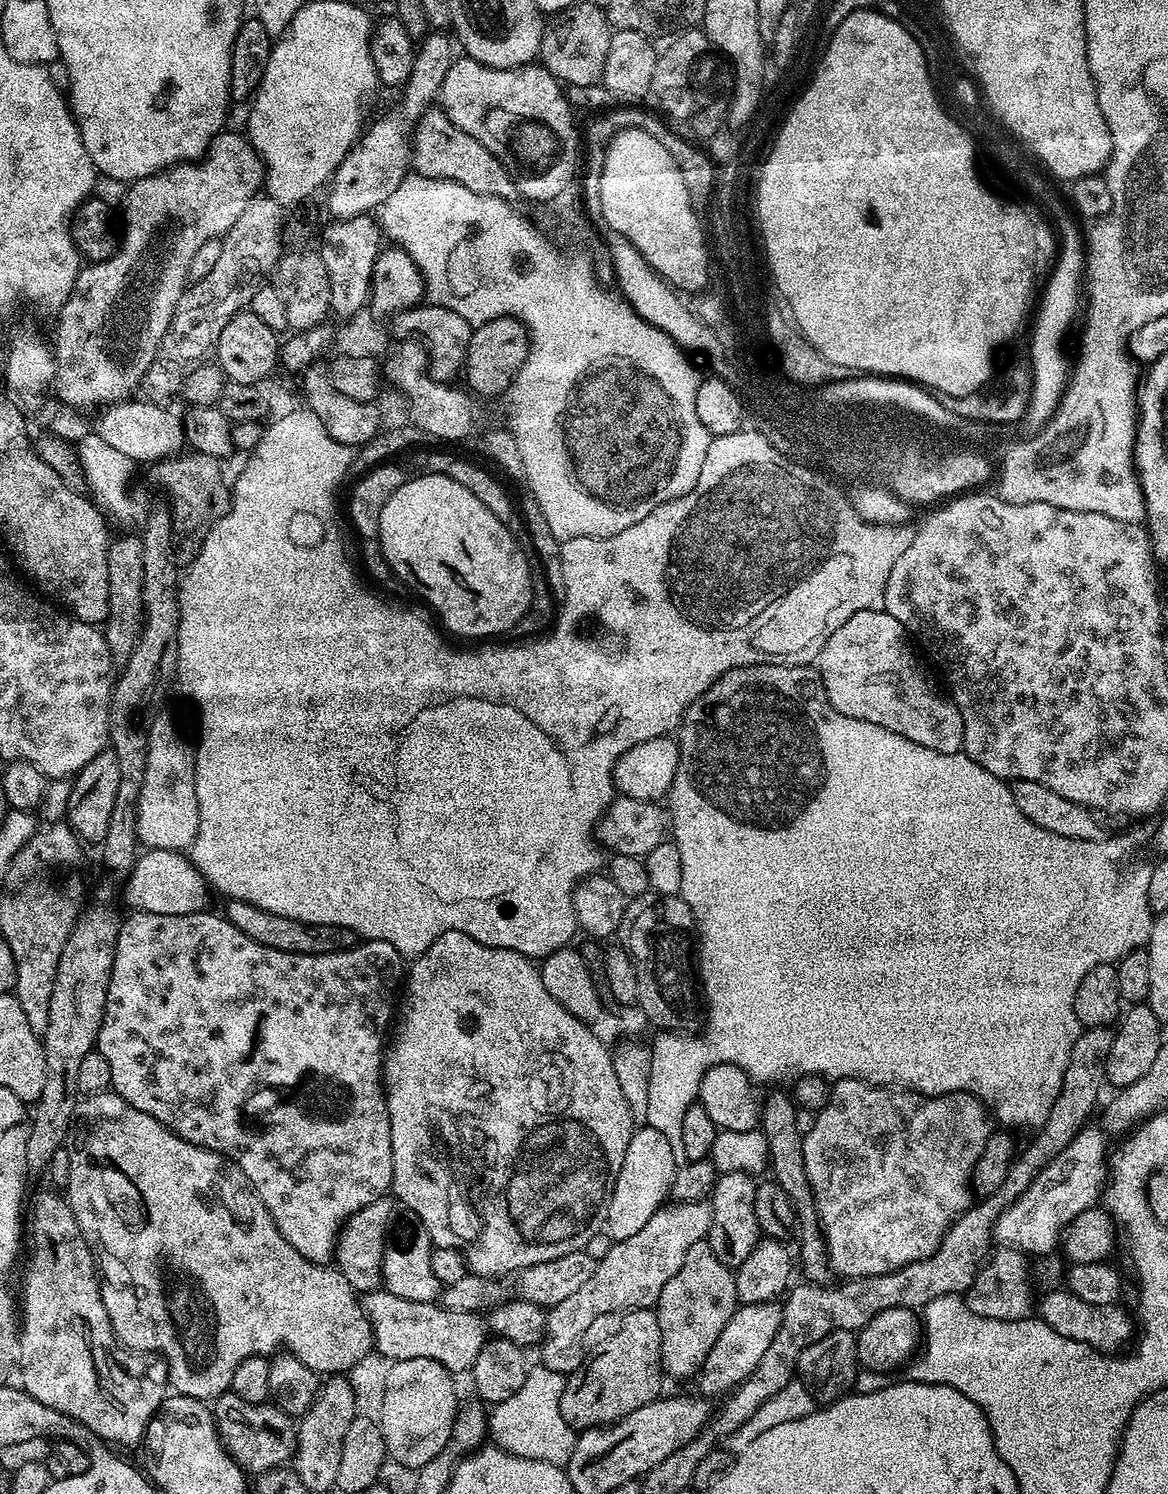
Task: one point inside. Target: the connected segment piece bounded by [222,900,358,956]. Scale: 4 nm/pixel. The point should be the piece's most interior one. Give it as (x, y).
(271, 930)

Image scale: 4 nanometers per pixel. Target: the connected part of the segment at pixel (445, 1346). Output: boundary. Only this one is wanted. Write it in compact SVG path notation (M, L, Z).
M392 1290L363 1293L362 1303L372 1327L375 1351L380 1351L388 1362L406 1358L430 1358L453 1374L467 1373L472 1369L478 1358L478 1350L486 1339L483 1315L446 1310L439 1303L424 1298L407 1300L404 1296L407 1295Z

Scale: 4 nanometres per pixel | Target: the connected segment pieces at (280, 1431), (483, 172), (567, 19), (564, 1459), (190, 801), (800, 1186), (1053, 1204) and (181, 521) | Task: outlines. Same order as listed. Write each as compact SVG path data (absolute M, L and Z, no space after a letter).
M229 1390L216 1397L211 1410L225 1450L245 1473L268 1472L271 1468L287 1465L293 1459L296 1450L294 1420L275 1404L252 1404L248 1400L238 1398L238 1394Z
M429 110L416 123L412 134L411 162L415 175L435 180L449 180L458 186L466 186L466 190L474 190L474 194L515 201L518 196L516 184L503 162L494 154L490 154L490 150L486 150L486 146L482 146L478 138L470 138L466 130L451 123L445 128L440 128L440 120L442 121L442 116L439 111Z
M577 2L566 10L555 13L545 23L540 43L539 63L561 85L573 84L576 88L599 85L604 79L606 54L610 54L610 38L613 27L606 14L595 2Z
M543 1366L529 1367L522 1390L517 1390L506 1402L495 1405L487 1417L487 1431L494 1438L495 1447L515 1456L538 1462L567 1465L576 1445L577 1429L562 1418L560 1399L564 1389L565 1373L555 1372Z
M160 712L152 720L152 725L147 725L146 731L148 733L148 749L146 750L146 776L142 778L142 788L138 794L136 802L136 839L145 849L156 849L158 851L172 851L181 852L191 849L194 838L198 832L198 822L200 815L198 814L198 800L196 798L196 749L191 739L180 733L178 725L172 721L172 716L168 712Z
M772 1090L759 1109L758 1127L768 1143L768 1168L777 1184L786 1190L796 1208L796 1230L794 1241L800 1247L798 1268L804 1271L803 1279L814 1284L826 1284L833 1279L832 1263L828 1261L828 1244L824 1241L824 1230L820 1227L820 1215L816 1213L816 1199L806 1178L804 1165L804 1132L800 1128L798 1109L789 1093Z
M1085 1126L1079 1134L1030 1182L1027 1190L996 1219L995 1239L1009 1248L1019 1248L1033 1257L1057 1251L1064 1230L1082 1210L1101 1199L1108 1178L1110 1147L1100 1128Z
M188 450L151 465L153 482L164 488L165 494L168 495L167 503L172 514L174 556L177 561L184 562L196 555L203 536L216 521L227 514L232 504L230 484L227 479L224 481L220 464L221 461L217 457Z

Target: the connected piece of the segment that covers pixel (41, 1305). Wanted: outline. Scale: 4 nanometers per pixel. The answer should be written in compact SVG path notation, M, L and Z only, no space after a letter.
M40 1192L36 1196L36 1201L32 1204L32 1217L26 1220L26 1240L32 1243L32 1257L28 1260L28 1269L24 1272L24 1302L22 1298L22 1323L18 1328L20 1338L20 1351L18 1353L18 1380L23 1390L32 1395L38 1402L42 1402L43 1406L53 1407L54 1410L60 1411L62 1414L69 1415L70 1418L82 1422L83 1426L88 1426L94 1434L98 1434L109 1445L116 1444L136 1444L145 1439L148 1434L148 1423L151 1422L153 1416L156 1415L156 1409L162 1403L162 1391L156 1384L144 1384L144 1380L140 1376L135 1376L132 1372L127 1372L120 1365L120 1360L116 1357L116 1348L118 1349L118 1341L112 1327L110 1326L110 1318L106 1314L106 1306L102 1302L102 1294L100 1293L100 1281L96 1270L96 1262L92 1258L92 1252L88 1249L86 1238L82 1238L82 1230L78 1230L78 1222L74 1218L74 1214L70 1210L67 1199L63 1195L60 1196L56 1192Z

